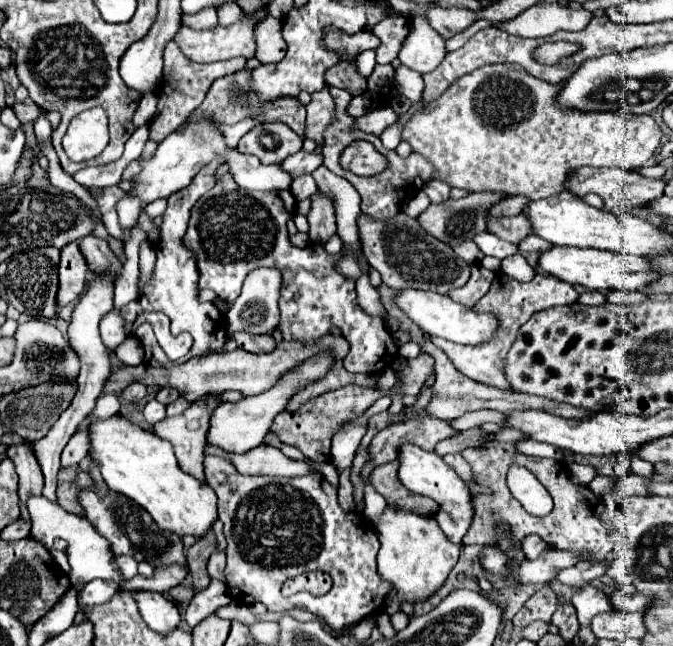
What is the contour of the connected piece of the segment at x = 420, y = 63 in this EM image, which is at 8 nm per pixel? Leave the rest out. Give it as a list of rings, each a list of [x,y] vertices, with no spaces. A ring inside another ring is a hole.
[[[422,17],[412,19],[410,33],[402,41],[398,59],[402,65],[418,71],[434,71],[446,57],[446,39],[434,31]]]

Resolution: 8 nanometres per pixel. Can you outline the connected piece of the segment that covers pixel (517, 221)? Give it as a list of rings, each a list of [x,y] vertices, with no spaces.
[[[486,215],[486,231],[494,233],[496,237],[510,241],[510,243],[520,243],[524,235],[530,235],[530,225],[526,225],[526,217],[516,215],[516,217],[492,217]]]

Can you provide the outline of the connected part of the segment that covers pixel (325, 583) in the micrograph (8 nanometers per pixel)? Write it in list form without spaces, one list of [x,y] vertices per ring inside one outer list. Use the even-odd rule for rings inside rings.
[[[310,571],[296,575],[292,579],[286,579],[282,585],[284,595],[294,595],[298,591],[310,591],[312,595],[324,595],[330,589],[330,577],[322,571]]]

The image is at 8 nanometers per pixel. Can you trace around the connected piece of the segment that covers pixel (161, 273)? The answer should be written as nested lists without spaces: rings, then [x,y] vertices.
[[[212,161],[206,169],[202,169],[194,181],[182,189],[176,191],[168,197],[168,209],[164,213],[164,221],[160,225],[162,229],[162,243],[160,249],[156,251],[156,271],[152,281],[144,287],[140,305],[146,313],[152,311],[162,311],[164,315],[170,317],[172,321],[172,331],[186,331],[192,335],[194,343],[190,349],[190,355],[198,355],[204,351],[214,351],[214,353],[224,353],[224,345],[226,345],[226,319],[224,315],[212,305],[212,303],[200,303],[198,301],[198,265],[196,265],[196,257],[194,253],[190,253],[190,249],[186,249],[182,245],[182,237],[188,229],[188,217],[190,217],[190,209],[192,205],[198,201],[198,197],[202,197],[206,191],[210,191],[214,187],[214,171],[220,167],[220,161]]]

